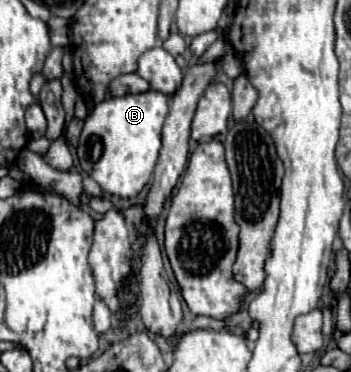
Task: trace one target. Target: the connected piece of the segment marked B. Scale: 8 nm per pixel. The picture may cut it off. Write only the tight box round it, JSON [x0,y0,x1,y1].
[79,91,169,197]

